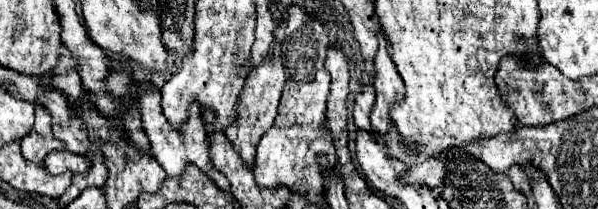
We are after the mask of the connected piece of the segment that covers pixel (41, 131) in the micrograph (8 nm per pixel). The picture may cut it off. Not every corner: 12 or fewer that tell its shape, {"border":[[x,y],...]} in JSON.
{"border":[[35,102],[35,124],[21,138],[23,156],[43,162],[51,150],[65,148],[53,136],[51,114]]}

